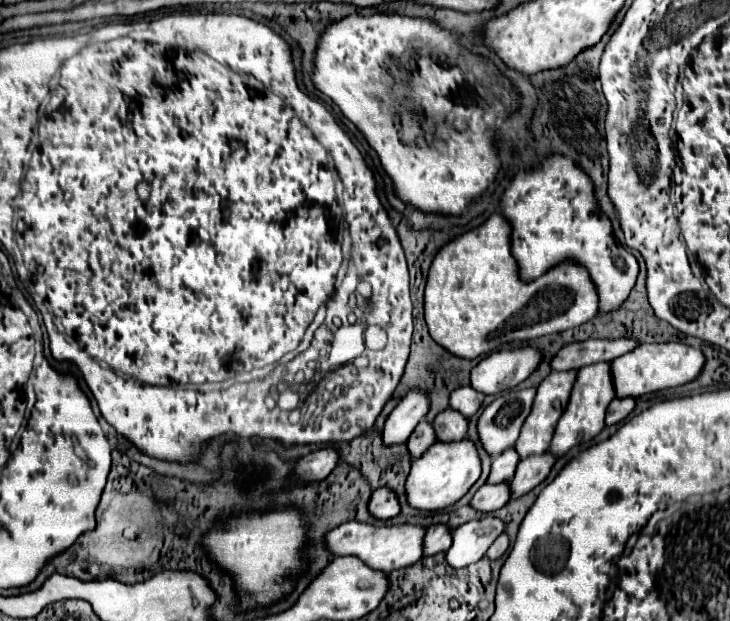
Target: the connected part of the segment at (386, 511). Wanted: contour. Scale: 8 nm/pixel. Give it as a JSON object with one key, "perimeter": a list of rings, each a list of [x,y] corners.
{"perimeter":[[[378,488],[372,492],[372,500],[368,502],[368,510],[378,520],[390,520],[400,512],[398,498],[390,488]]]}

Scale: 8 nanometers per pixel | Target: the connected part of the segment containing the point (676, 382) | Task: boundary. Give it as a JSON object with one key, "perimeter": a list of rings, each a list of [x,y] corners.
{"perimeter":[[[680,342],[668,344],[640,344],[632,352],[610,362],[612,386],[616,388],[616,398],[638,398],[648,392],[658,392],[664,388],[674,388],[694,380],[704,366],[704,354],[692,346]]]}

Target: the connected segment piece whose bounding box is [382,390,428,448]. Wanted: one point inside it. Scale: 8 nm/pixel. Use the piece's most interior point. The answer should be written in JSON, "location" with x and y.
{"location":[403,419]}

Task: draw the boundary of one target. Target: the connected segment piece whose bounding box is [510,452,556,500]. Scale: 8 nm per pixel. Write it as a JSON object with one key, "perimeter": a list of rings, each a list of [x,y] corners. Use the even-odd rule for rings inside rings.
{"perimeter":[[[548,452],[522,460],[516,468],[514,478],[510,480],[510,492],[512,492],[510,500],[516,500],[516,498],[528,494],[532,488],[536,488],[548,476],[554,462],[556,462],[556,458]]]}

